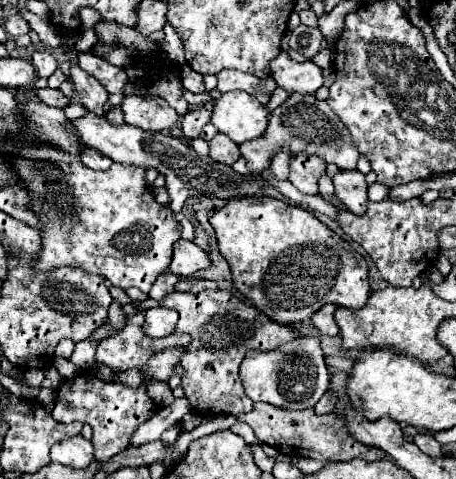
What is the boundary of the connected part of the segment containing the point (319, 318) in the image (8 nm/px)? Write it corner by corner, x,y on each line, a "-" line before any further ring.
327,304
325,308
321,308
319,312
313,314
311,322
313,322
313,326
319,328
321,334
327,334
327,336
337,336
339,334
339,326
333,318
335,310
337,310
337,304

